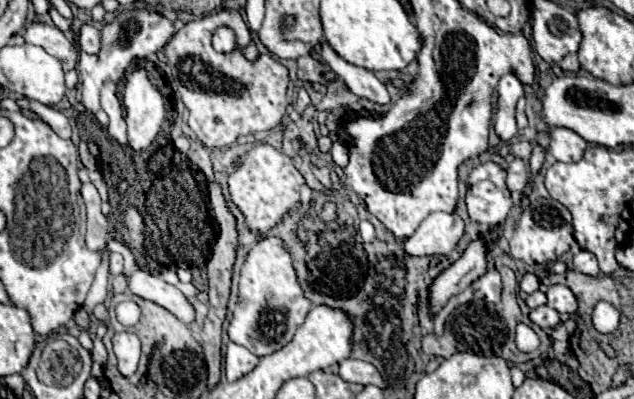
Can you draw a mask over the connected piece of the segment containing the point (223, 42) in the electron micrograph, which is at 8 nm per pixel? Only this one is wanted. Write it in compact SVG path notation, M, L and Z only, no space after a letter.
M218 28L214 32L214 38L212 38L212 44L216 50L220 52L230 52L236 48L236 38L234 38L234 32L230 28Z

